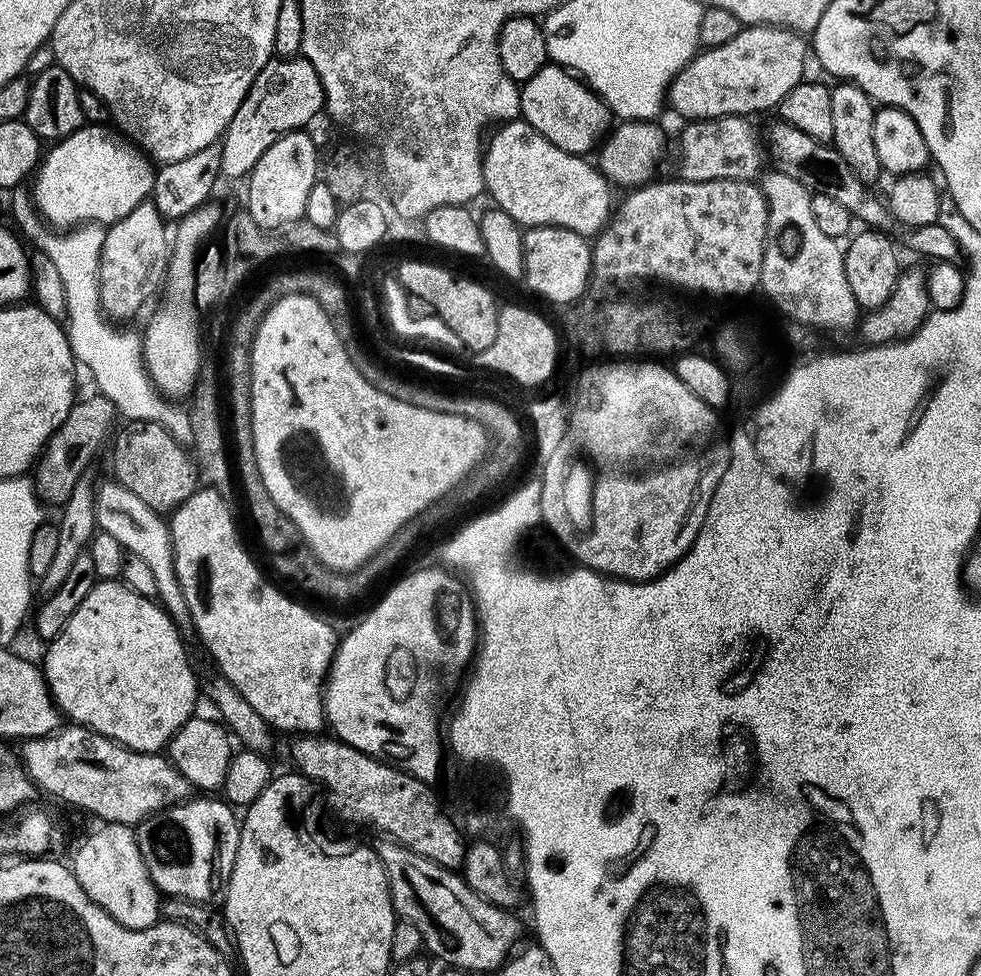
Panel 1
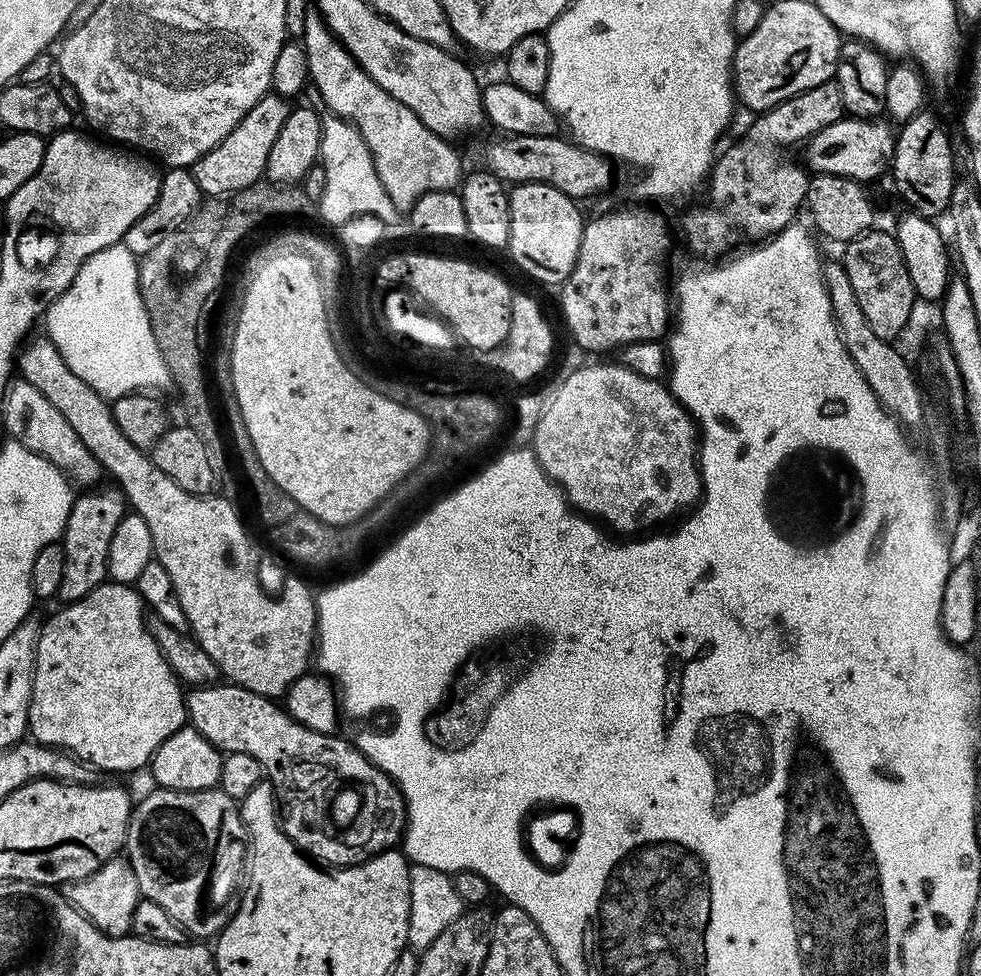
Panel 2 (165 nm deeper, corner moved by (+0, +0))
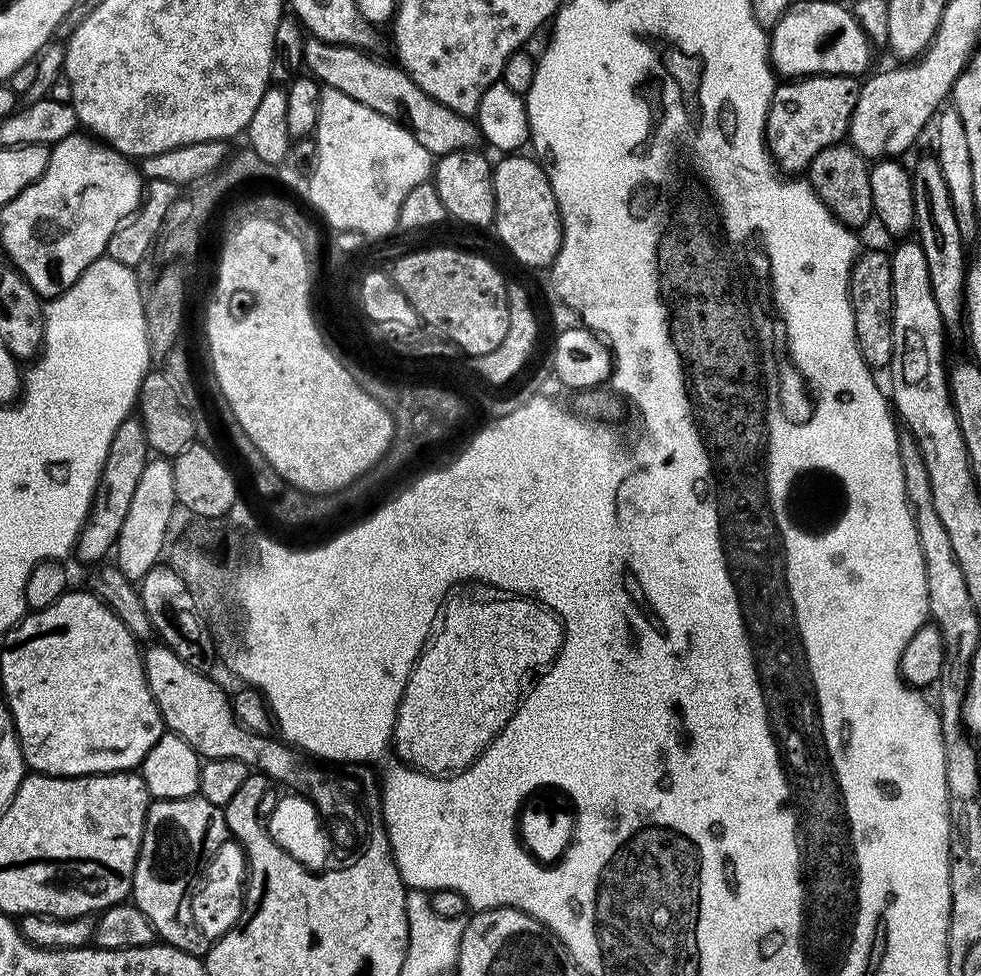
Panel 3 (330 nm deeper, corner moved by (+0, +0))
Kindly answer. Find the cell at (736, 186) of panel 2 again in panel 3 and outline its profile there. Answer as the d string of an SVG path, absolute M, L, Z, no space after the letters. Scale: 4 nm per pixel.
M810 76L792 78L777 87L770 102L764 139L781 173L803 173L818 150L826 150L826 146L841 143L847 137L854 106L858 106L860 85L855 76Z

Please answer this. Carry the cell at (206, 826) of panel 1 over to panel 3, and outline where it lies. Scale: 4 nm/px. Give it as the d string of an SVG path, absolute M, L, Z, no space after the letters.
M198 794L181 800L156 800L148 805L130 900L146 914L163 943L189 952L191 956L203 957L210 941L194 922L190 889L202 861L216 851L225 832L224 809L214 806L214 802L206 802L206 798Z

